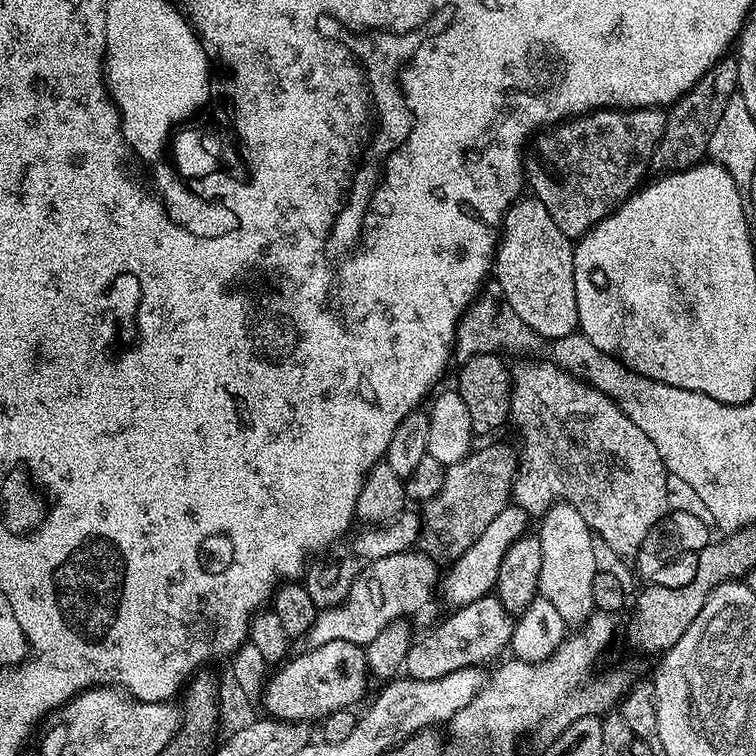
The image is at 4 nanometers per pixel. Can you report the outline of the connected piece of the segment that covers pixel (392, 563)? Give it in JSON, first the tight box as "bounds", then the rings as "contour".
{"bounds":[306,550,438,649],"contour":[[[420,550],[390,554],[389,557],[365,563],[349,594],[340,605],[321,611],[306,637],[309,649],[328,642],[350,642],[365,646],[378,637],[394,619],[416,612],[438,588],[437,561]]]}

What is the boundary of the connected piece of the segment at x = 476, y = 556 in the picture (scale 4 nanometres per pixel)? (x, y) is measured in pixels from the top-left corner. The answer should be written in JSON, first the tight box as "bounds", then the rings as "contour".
{"bounds":[440,504,530,610],"contour":[[[509,504],[504,507],[501,514],[486,526],[482,534],[451,564],[452,568],[440,582],[440,595],[445,604],[445,609],[455,610],[468,605],[478,598],[489,595],[496,586],[499,567],[506,550],[517,540],[518,537],[527,533],[530,517],[522,507]]]}

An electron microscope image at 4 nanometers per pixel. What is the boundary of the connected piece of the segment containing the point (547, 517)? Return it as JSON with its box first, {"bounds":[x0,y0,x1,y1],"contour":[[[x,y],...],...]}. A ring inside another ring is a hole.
{"bounds":[538,502,598,625],"contour":[[[563,502],[553,504],[544,513],[539,524],[538,535],[542,542],[539,595],[558,609],[558,614],[562,614],[565,625],[583,625],[584,621],[594,612],[590,594],[594,574],[598,571],[594,533],[588,527],[586,518],[582,518],[582,514],[574,510],[574,506]],[[592,540],[594,545],[592,545]]]}

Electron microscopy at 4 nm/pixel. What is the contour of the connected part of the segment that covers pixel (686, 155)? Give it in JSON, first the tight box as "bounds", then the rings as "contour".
{"bounds":[651,56,738,174],"contour":[[[724,56],[715,66],[691,88],[682,98],[669,107],[666,118],[666,130],[652,155],[651,169],[660,174],[692,168],[701,163],[708,153],[710,138],[726,108],[727,102],[737,93],[738,68],[733,57]]]}

